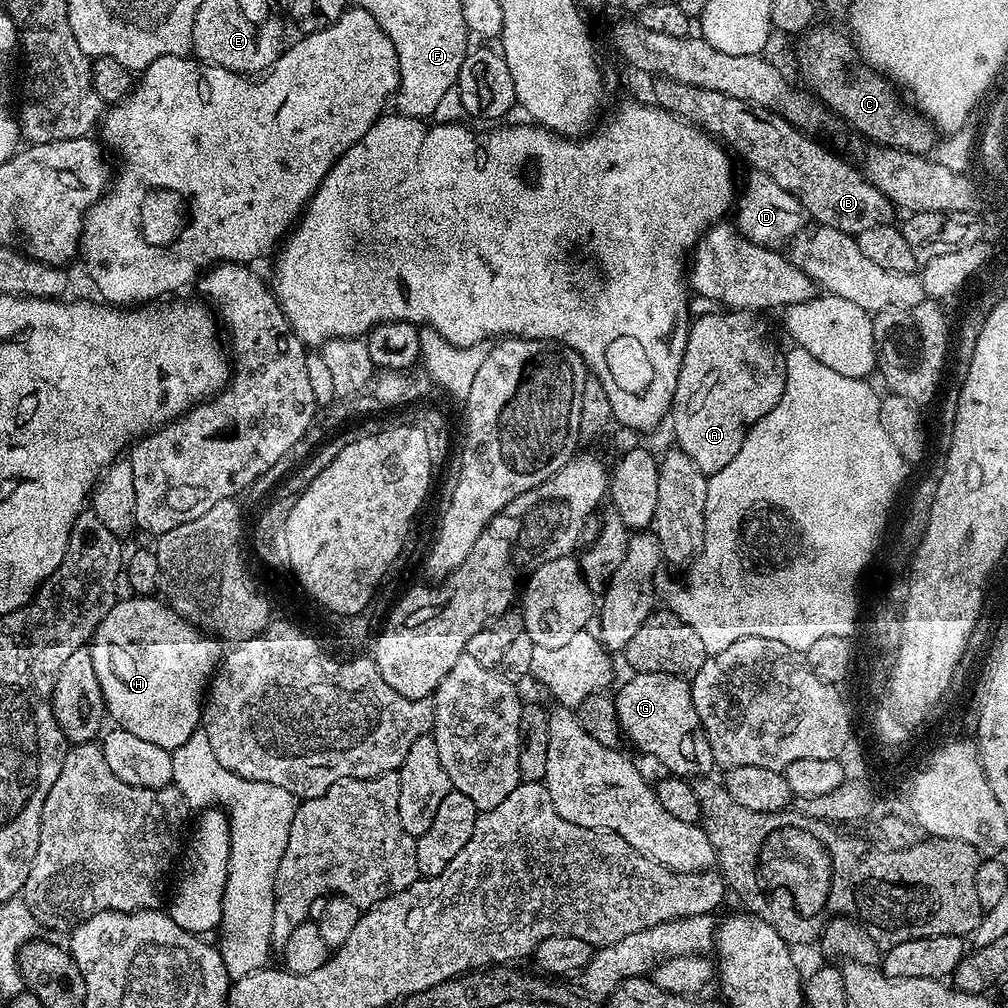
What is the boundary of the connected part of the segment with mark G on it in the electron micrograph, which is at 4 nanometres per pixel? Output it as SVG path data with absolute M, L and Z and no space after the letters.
M637 672L629 675L629 680L615 693L616 718L620 721L621 733L636 748L641 748L648 756L653 756L660 764L668 767L667 771L681 778L704 778L714 768L716 759L710 750L710 742L704 733L698 710L694 710L692 685L685 677L661 672Z

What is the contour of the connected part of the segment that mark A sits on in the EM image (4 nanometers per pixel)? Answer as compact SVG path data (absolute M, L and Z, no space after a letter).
M718 310L722 312L708 312L705 316L700 316L691 321L688 329L688 341L686 342L686 350L684 351L684 361L682 362L682 370L678 374L678 386L676 393L672 399L672 411L670 413L670 424L672 420L672 432L676 435L679 451L685 452L687 456L694 462L694 466L698 466L706 474L716 473L729 462L734 462L734 454L740 452L742 442L746 438L748 429L752 428L766 414L770 414L770 410L774 410L774 406L778 406L778 402L784 393L784 357L781 349L776 349L774 341L768 337L768 328L759 320L761 318L755 311L737 311L737 310Z

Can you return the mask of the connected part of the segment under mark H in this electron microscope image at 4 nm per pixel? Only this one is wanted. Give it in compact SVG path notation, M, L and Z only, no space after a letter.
M117 600L97 626L90 647L94 658L94 674L98 674L98 686L102 686L107 715L116 719L115 727L124 728L146 742L154 742L154 746L174 750L201 727L206 689L222 659L222 644L195 624L183 620L167 603L157 600Z

